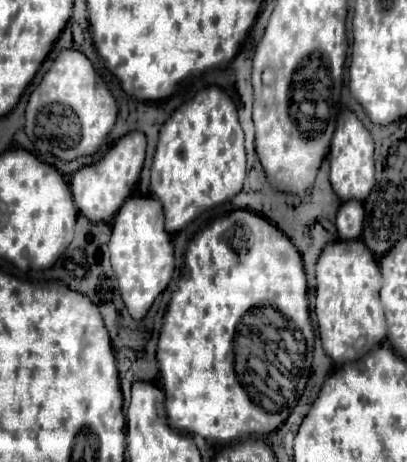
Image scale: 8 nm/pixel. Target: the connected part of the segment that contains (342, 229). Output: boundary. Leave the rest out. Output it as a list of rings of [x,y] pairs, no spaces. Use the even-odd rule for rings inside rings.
[[[343,202],[337,212],[337,232],[345,240],[359,238],[363,230],[363,206],[361,202]]]

